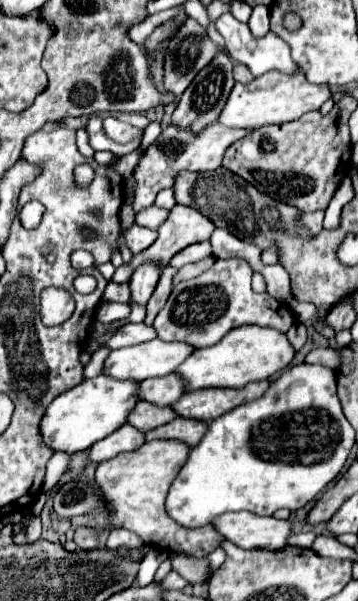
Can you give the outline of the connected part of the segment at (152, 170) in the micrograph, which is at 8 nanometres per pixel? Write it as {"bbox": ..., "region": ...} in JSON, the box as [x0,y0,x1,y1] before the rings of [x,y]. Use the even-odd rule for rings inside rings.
{"bbox":[134,123,248,211],"region":[[[170,123],[146,151],[142,151],[138,165],[134,167],[134,179],[136,179],[136,193],[134,193],[134,211],[144,209],[146,205],[152,205],[156,195],[164,187],[172,187],[174,179],[180,171],[208,171],[218,169],[222,163],[224,151],[234,143],[236,139],[244,137],[248,129],[230,129],[220,123],[208,125],[208,129],[202,129],[200,133],[192,133],[188,129],[180,129],[174,123]],[[154,181],[154,183],[150,183]]]}

